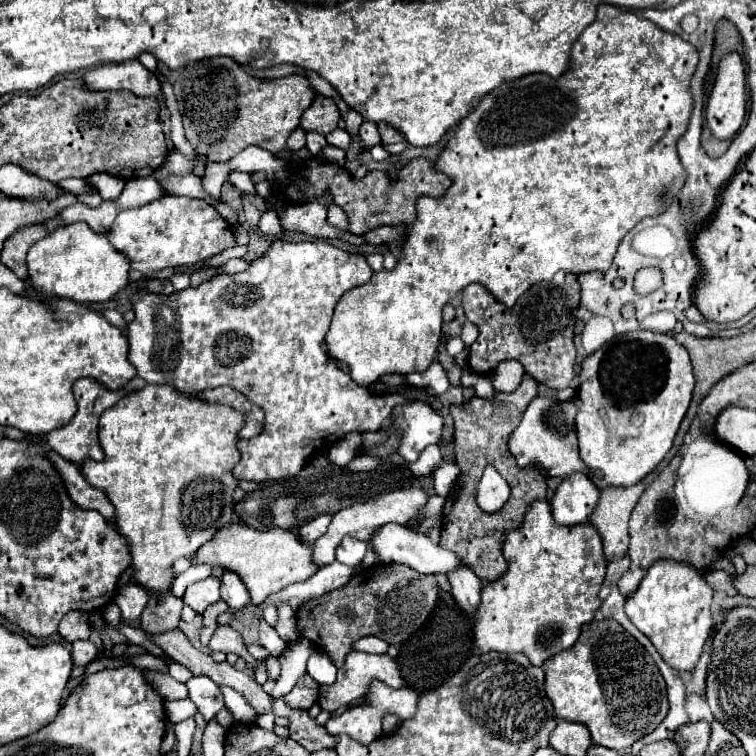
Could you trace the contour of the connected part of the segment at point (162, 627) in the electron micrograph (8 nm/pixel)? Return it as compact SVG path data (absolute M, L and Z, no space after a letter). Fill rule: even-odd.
M164 593L164 597L150 597L146 609L140 617L140 627L146 633L164 633L168 629L178 627L180 611L184 603L172 593Z

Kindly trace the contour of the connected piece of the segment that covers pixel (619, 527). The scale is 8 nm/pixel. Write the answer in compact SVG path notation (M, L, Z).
M650 473L648 477L644 477L644 481L640 481L640 485L632 489L604 489L600 493L600 501L592 511L592 517L588 517L588 523L594 525L600 533L608 563L622 559L626 555L630 513L646 485L650 485L654 479L656 475Z

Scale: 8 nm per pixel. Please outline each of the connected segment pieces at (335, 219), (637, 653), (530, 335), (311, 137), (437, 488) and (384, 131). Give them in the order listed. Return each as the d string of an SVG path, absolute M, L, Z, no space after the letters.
M329 191L325 192L325 196L330 203L327 216L328 223L338 230L348 231L348 218L346 214L340 207L331 202Z
M614 619L590 621L584 625L578 641L570 649L560 651L546 661L546 695L552 699L558 719L586 725L596 745L614 751L624 751L640 737L652 733L668 713L666 683L654 659L630 633L616 625Z
M558 273L558 279L552 279L544 285L534 285L516 301L514 307L504 307L482 287L468 285L464 289L462 307L466 319L472 321L480 335L470 347L468 365L476 373L490 373L500 361L516 359L522 363L524 371L532 375L538 383L544 383L550 389L566 389L576 377L576 349L574 349L574 327L576 327L576 309L580 305L580 285L574 273Z
M308 133L308 135L306 135L306 149L308 149L312 155L316 155L324 145L326 145L324 135L320 135L320 133Z
M454 463L438 467L436 473L434 473L434 493L436 495L446 495L458 475L460 475L460 467L454 465Z
M378 125L378 131L380 131L382 145L392 145L392 143L400 143L400 141L404 141L404 137L400 137L400 133L394 131L390 125Z

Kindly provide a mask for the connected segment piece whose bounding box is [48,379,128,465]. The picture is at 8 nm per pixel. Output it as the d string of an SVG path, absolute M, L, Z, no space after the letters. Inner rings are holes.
M78 379L74 383L74 397L78 403L78 413L72 417L72 421L60 429L54 429L48 433L48 445L52 451L56 451L58 455L62 455L64 459L72 461L72 463L82 463L84 459L94 459L94 461L102 461L104 453L102 447L98 443L98 421L100 415L112 407L114 403L118 403L128 391L126 389L106 389L104 385L96 383L94 379Z

